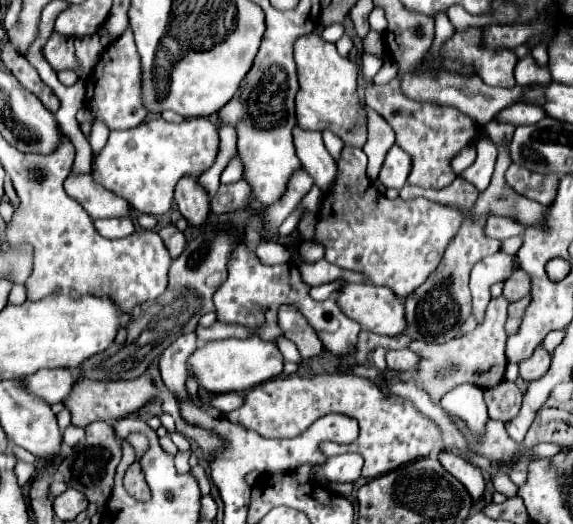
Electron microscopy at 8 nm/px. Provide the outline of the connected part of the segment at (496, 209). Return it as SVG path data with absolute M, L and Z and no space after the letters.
M501 147L499 157L495 163L495 173L491 185L479 195L479 201L471 209L475 217L491 213L491 215L509 215L517 217L525 227L527 225L541 225L545 217L545 207L537 201L525 199L523 195L517 195L507 183L505 183L505 171L511 165L509 149Z

